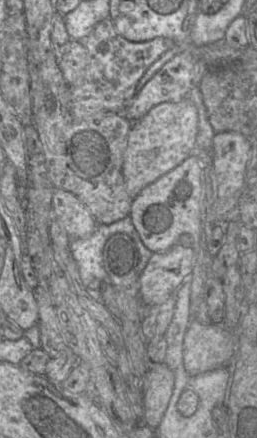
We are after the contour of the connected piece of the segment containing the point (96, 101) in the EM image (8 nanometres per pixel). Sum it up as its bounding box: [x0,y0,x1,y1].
[72,17,174,118]

